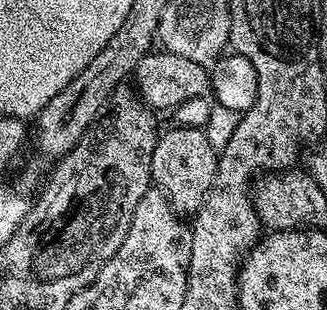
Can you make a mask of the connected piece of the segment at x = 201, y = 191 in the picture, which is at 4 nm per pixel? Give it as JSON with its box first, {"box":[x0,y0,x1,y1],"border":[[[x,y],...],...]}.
{"box":[150,125,219,217],"border":[[[174,125],[171,131],[163,130],[158,137],[158,144],[152,153],[150,177],[153,186],[168,197],[174,210],[183,217],[193,216],[204,205],[212,181],[216,181],[219,152],[208,143],[203,128]]]}

